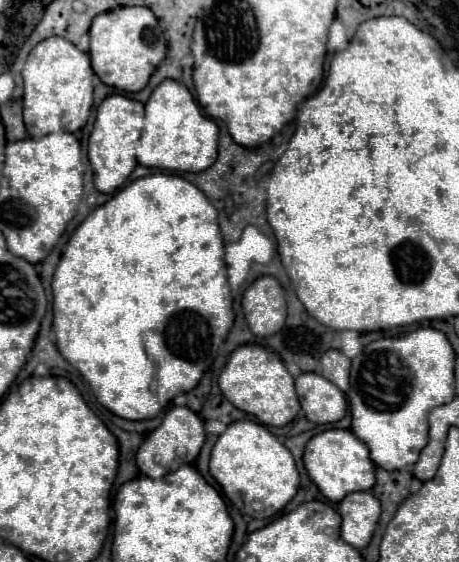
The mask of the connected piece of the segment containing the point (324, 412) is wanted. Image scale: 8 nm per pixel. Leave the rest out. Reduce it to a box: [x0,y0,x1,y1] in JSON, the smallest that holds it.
[296,372,346,424]

